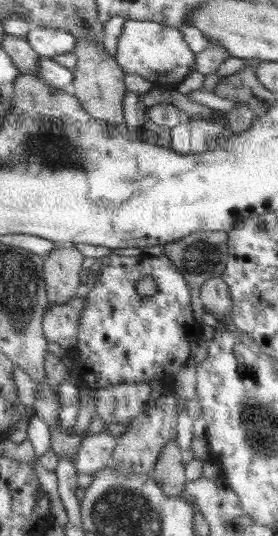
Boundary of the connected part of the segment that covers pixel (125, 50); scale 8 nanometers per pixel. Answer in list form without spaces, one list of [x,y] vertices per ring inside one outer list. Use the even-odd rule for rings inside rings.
[[[126,19],[118,38],[116,55],[118,65],[125,71],[139,74],[157,84],[175,86],[194,71],[194,54],[183,40],[182,30],[152,20]]]

